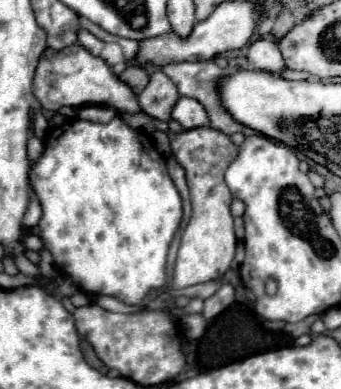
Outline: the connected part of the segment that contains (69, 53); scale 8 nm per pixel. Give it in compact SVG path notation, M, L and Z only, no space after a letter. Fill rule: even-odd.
M80 43L70 45L62 51L46 49L44 55L40 57L40 65L37 65L32 89L40 105L50 111L56 111L64 105L70 105L70 107L108 105L120 115L142 111L134 91L124 81L118 79L118 75L110 69L110 65L104 59L94 57ZM52 63L54 63L54 69L52 69Z

